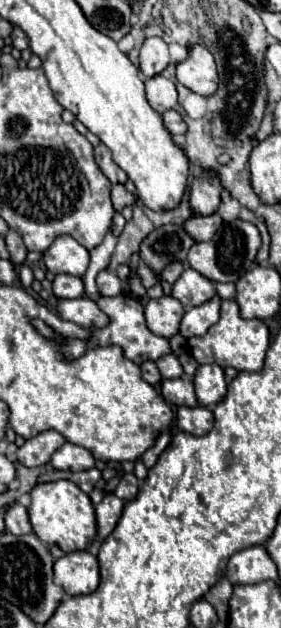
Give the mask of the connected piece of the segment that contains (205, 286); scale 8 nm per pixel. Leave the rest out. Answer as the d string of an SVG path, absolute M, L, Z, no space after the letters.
M188 268L180 276L180 280L174 284L172 296L178 298L186 310L190 310L194 306L200 306L200 304L212 300L216 296L216 290L214 290L212 280L204 278L200 272Z

